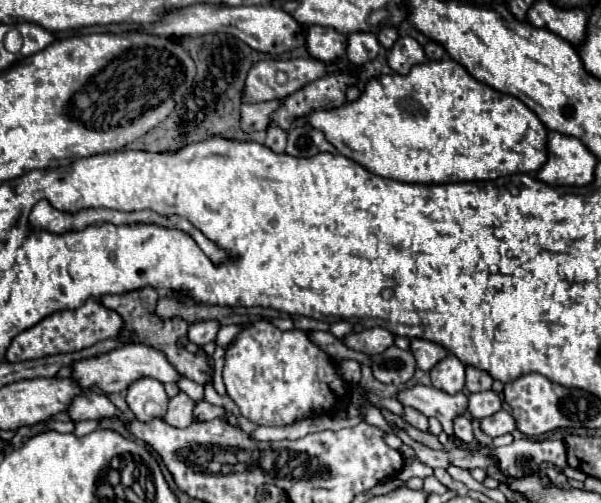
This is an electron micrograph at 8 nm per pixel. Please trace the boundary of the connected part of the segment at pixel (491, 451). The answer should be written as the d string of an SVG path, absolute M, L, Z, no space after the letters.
M521 438L521 440L515 440L513 444L509 446L483 446L483 448L477 448L477 450L467 450L467 448L451 448L451 452L443 452L443 450L431 450L427 446L421 446L419 448L413 448L415 450L415 456L431 466L431 468L447 468L449 462L465 468L465 470L473 470L473 468L487 468L489 464L501 468L507 476L511 478L525 478L525 476L531 476L531 474L537 474L541 470L541 464L543 462L551 462L555 464L557 468L565 468L567 466L567 450L565 450L565 444L563 440L531 440L531 438Z

